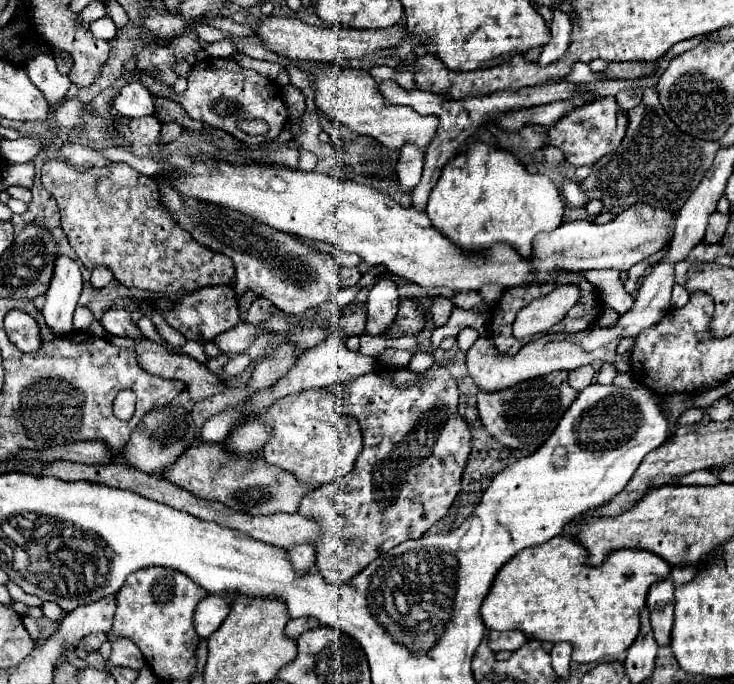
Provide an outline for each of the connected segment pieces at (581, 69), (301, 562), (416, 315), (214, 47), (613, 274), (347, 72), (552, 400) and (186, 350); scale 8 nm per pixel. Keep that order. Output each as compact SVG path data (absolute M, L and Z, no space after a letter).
M576 63L576 67L572 69L572 75L568 75L568 79L572 79L574 83L586 83L586 81L588 83L598 83L598 81L606 81L610 77L590 71L590 67L586 63Z
M302 543L302 545L296 545L292 549L286 551L290 563L292 563L292 569L296 575L306 575L308 571L314 569L314 563L316 563L316 547L312 543Z
M402 297L400 311L394 323L384 331L386 337L402 337L402 335L416 335L426 327L426 311L420 307L416 297Z
M222 39L218 43L210 43L204 53L208 53L208 57L232 57L236 53L236 47L230 39Z
M614 269L590 270L584 277L604 293L604 303L612 307L616 313L624 315L632 307L632 295L626 293L624 283L620 281L620 273Z
M316 63L312 69L308 65L302 67L306 75L312 77L312 89L316 91L316 107L322 115L328 115L334 125L344 125L360 135L368 135L388 149L400 149L404 143L416 143L426 149L432 137L436 135L438 119L434 115L420 115L412 107L392 105L378 91L378 83L366 69L356 67L338 67L332 63Z
M554 371L550 375L528 379L496 393L486 393L478 389L478 413L488 433L500 443L510 449L534 453L552 435L576 395L578 391L568 385L568 373Z
M186 341L186 345L182 347L182 351L176 351L176 353L190 355L192 359L196 359L196 361L198 361L198 363L202 363L202 365L206 365L206 363L208 363L208 355L204 353L202 345L200 345L200 343L196 343L196 341Z

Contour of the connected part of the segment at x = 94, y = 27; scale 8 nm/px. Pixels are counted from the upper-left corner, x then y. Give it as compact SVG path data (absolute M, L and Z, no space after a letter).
M105 15L90 25L90 31L98 39L110 40L115 36L116 30L115 23L108 15Z

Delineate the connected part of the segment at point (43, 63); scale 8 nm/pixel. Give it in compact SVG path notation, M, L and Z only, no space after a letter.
M50 47L50 51L42 51L32 61L28 61L24 71L32 79L32 83L42 91L42 95L50 107L54 107L58 101L62 101L66 97L66 93L70 89L70 79L64 77L56 69L56 61L52 57L52 47Z

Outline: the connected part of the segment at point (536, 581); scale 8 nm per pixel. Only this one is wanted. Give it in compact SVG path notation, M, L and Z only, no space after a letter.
M556 537L540 547L528 547L528 551L516 553L504 569L496 573L496 579L480 607L482 621L488 629L508 631L518 629L528 639L540 643L572 643L572 661L576 663L594 663L604 657L620 657L634 643L640 631L640 611L644 609L644 599L652 583L668 577L670 565L664 563L658 555L648 551L618 549L612 551L600 567L588 567L584 563L586 553L580 543L570 537Z

